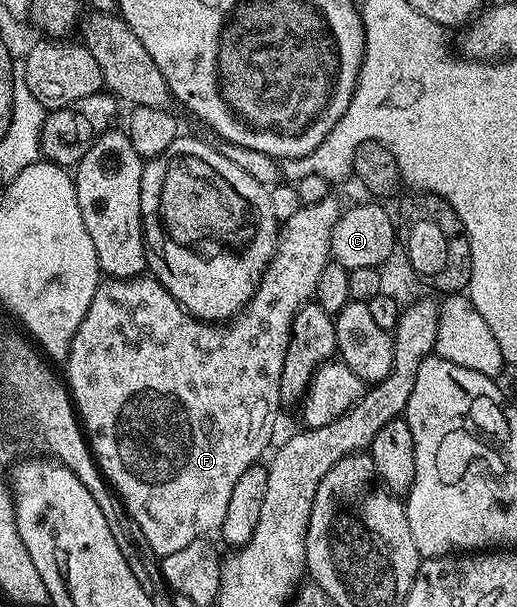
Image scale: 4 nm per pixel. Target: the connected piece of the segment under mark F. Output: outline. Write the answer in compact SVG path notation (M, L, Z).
M328 195L325 199L321 199L321 203L300 205L299 210L288 221L282 222L275 254L268 263L267 270L263 272L263 278L259 281L251 302L236 317L232 317L229 323L197 320L196 317L186 313L177 303L177 299L173 299L173 295L165 291L163 284L151 275L107 279L97 287L93 295L93 303L89 303L89 311L85 311L85 319L81 319L81 327L77 327L75 337L71 341L71 350L67 352L65 382L70 390L83 432L86 433L95 464L117 494L126 516L130 518L133 525L135 520L134 528L137 533L139 528L140 533L138 536L140 538L143 536L147 540L147 545L156 553L156 558L162 559L173 555L173 551L181 551L181 547L193 543L193 539L207 537L210 529L222 530L225 511L229 507L229 495L237 479L241 479L241 475L245 475L245 471L249 471L249 467L256 464L262 458L259 456L266 451L267 444L275 433L275 420L279 417L279 409L281 410L281 367L285 367L285 351L289 347L293 319L299 308L314 298L317 279L321 279L321 271L325 271L331 257L331 236L340 212L341 204L339 205L338 199L335 195Z

